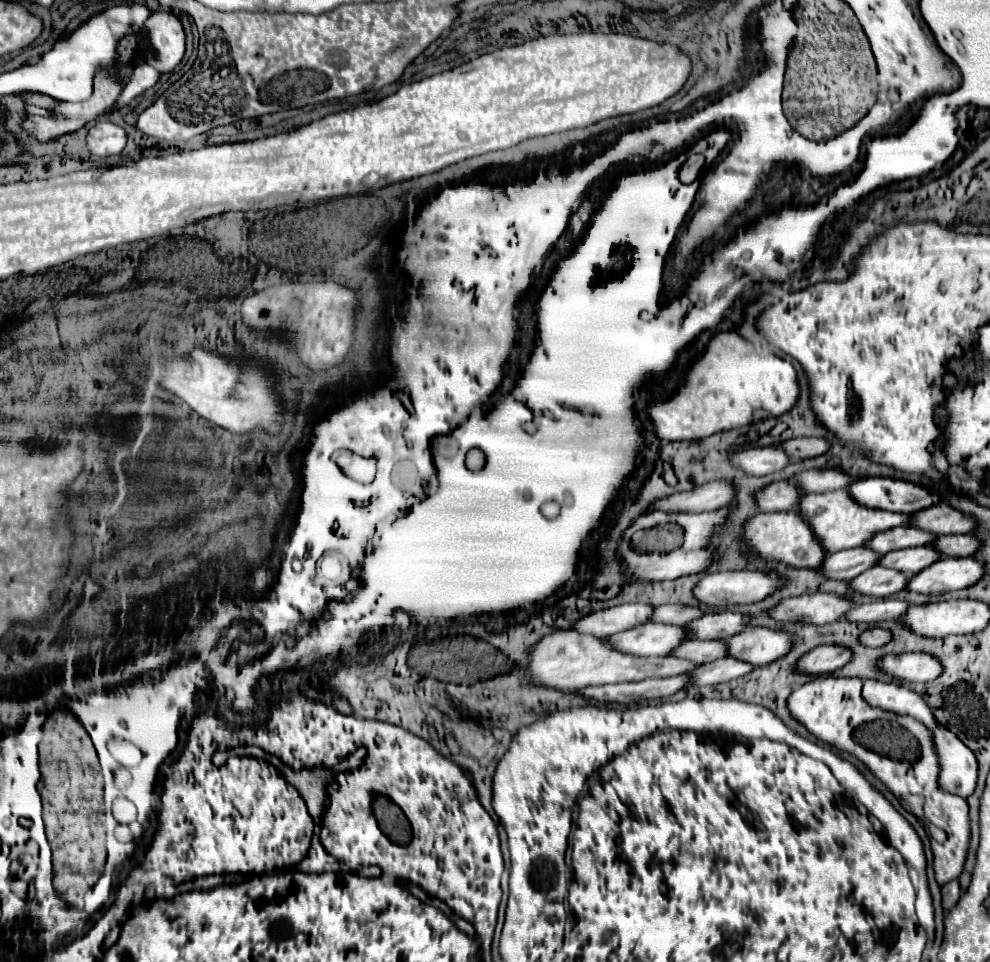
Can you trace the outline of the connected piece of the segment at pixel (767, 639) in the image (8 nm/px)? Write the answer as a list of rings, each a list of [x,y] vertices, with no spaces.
[[[748,628],[728,640],[730,656],[746,660],[754,666],[770,664],[786,656],[794,648],[794,636],[786,630],[774,628]]]

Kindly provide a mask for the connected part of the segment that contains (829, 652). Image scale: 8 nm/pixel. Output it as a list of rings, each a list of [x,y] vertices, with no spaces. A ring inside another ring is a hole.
[[[830,644],[830,646],[818,646],[814,650],[810,650],[808,654],[802,656],[798,670],[806,672],[806,674],[832,674],[840,668],[844,668],[848,662],[852,660],[852,650],[838,646],[838,644]]]

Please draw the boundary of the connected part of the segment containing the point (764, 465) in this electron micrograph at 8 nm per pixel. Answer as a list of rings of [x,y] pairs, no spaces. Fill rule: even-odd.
[[[772,446],[748,448],[742,452],[736,452],[732,456],[732,464],[736,464],[748,476],[766,476],[794,464],[794,458],[788,456],[786,452],[780,452],[780,448],[772,448]]]

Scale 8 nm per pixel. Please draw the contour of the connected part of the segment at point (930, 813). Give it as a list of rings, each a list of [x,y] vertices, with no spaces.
[[[928,780],[920,792],[924,796],[924,820],[926,824],[932,824],[946,832],[946,842],[942,846],[934,846],[934,872],[938,884],[946,884],[950,880],[956,880],[962,874],[968,846],[970,846],[970,810],[968,802],[960,796],[954,796],[950,792],[944,792],[938,784],[938,780]]]

